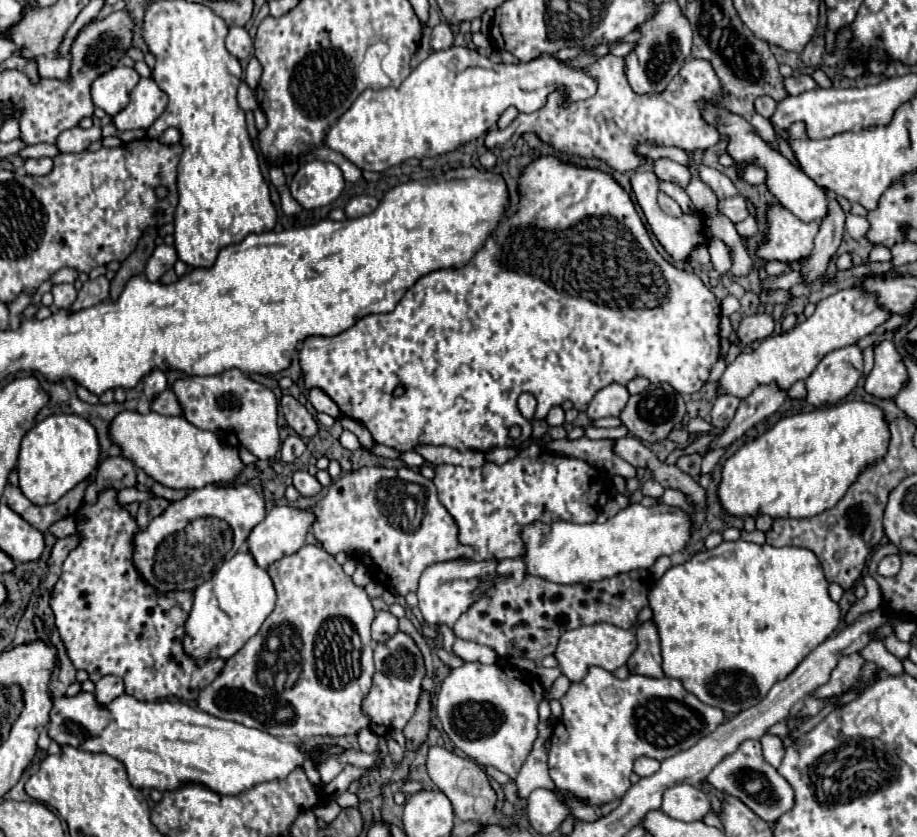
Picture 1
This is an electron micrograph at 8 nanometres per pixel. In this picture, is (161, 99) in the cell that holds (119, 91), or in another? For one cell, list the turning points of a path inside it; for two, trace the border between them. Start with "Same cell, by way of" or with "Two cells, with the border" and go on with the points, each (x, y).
Two cells, with the border (110, 119), (129, 105), (131, 90), (135, 88), (142, 77)

